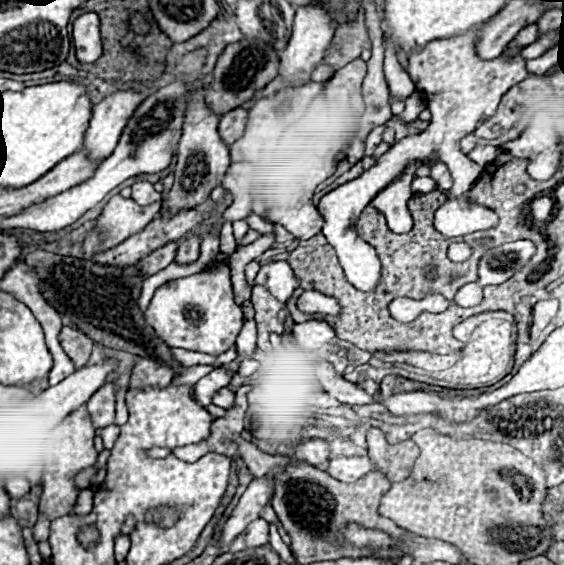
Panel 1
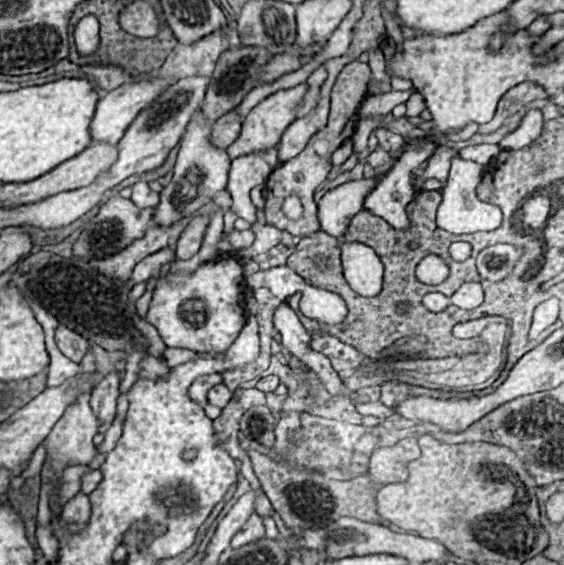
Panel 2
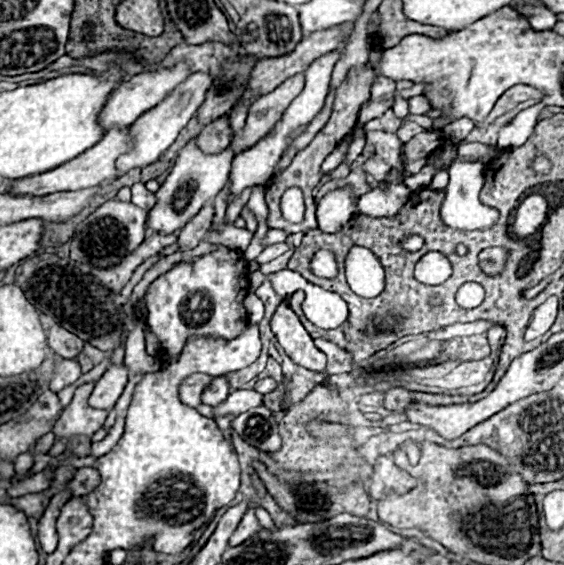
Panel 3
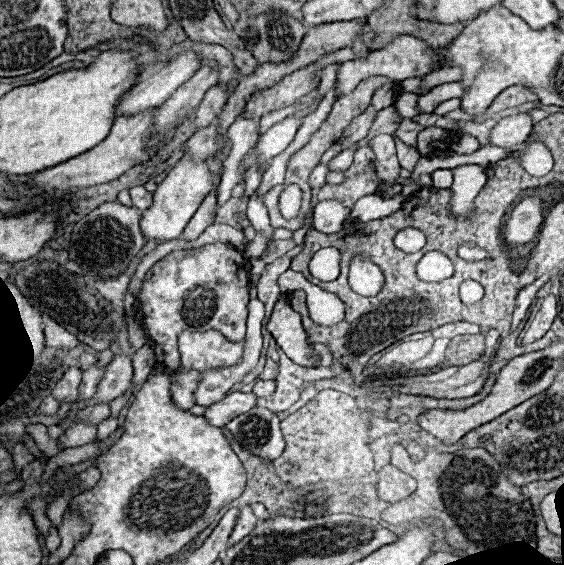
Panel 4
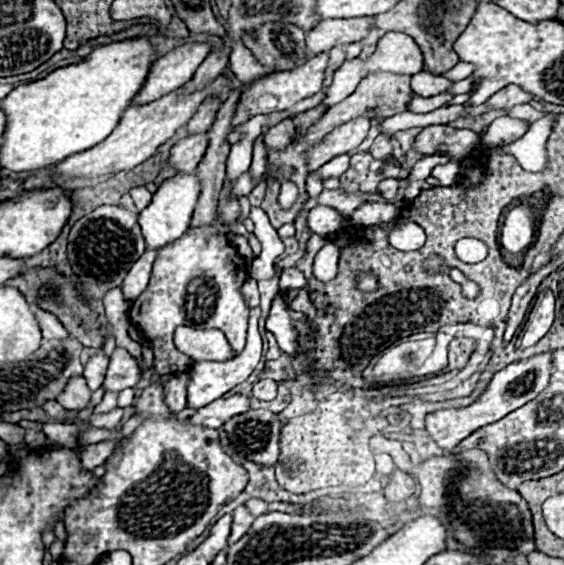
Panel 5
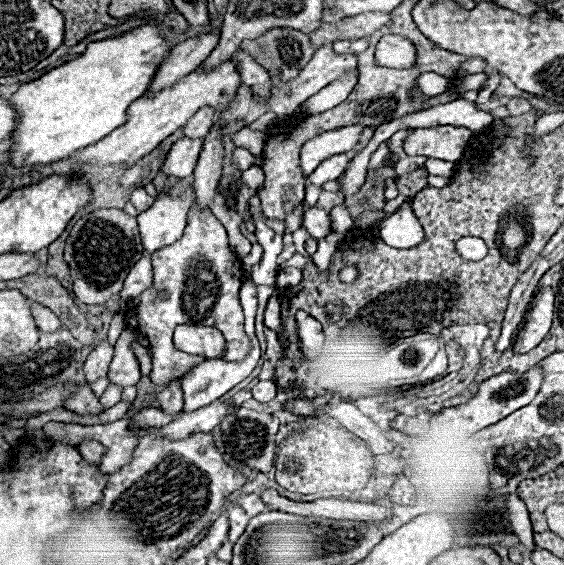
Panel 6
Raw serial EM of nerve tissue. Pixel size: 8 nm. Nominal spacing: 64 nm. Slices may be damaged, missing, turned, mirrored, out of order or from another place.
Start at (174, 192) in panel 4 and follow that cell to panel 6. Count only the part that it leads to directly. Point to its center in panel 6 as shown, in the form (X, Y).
(163, 225)

